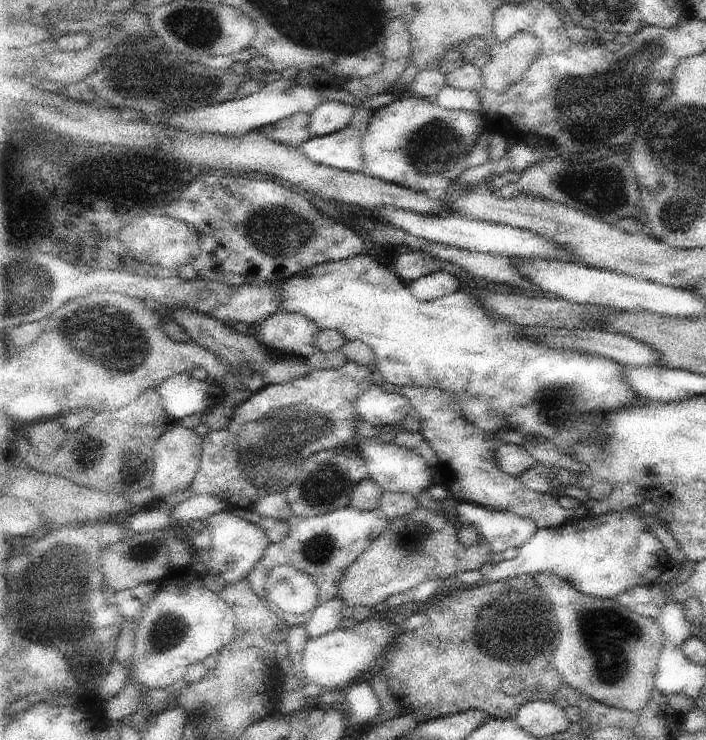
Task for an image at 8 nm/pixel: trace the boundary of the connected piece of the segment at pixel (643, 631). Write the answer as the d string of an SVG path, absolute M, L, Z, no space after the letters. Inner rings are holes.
M538 572L534 578L538 586L542 586L542 590L548 594L558 620L560 636L552 662L562 675L562 680L570 688L586 694L596 702L632 712L644 710L655 689L658 662L665 645L665 636L657 620L640 616L615 599L586 596L554 572Z

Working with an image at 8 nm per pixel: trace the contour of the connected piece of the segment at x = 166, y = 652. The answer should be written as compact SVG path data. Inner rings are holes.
M191 565L185 568L170 566L160 579L158 596L146 606L146 612L137 621L134 638L134 676L140 684L149 689L170 688L176 681L185 678L187 670L207 656L218 655L221 648L232 642L236 619L230 605L218 593L210 591L203 583L203 571Z

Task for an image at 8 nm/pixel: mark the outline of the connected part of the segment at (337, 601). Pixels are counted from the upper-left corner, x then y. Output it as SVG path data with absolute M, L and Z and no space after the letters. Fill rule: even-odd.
M334 597L321 605L316 605L316 608L310 612L311 618L305 625L308 640L311 638L320 638L340 626L342 620L342 608L344 608L342 598Z

